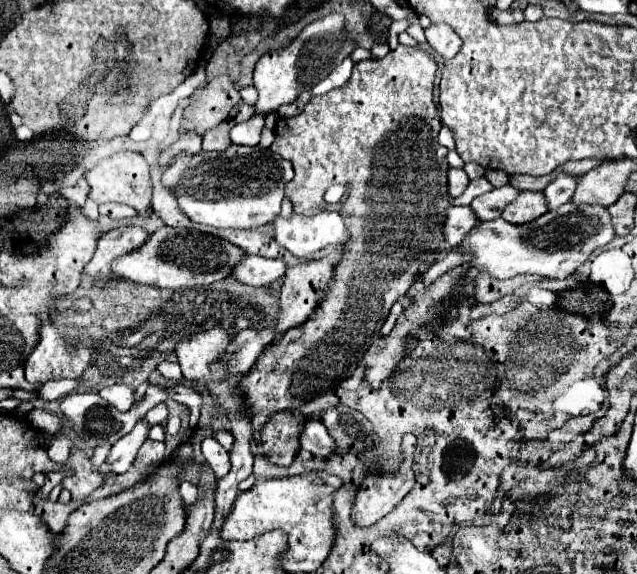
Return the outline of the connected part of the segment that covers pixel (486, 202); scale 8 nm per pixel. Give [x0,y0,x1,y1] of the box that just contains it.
[471,185,519,221]

